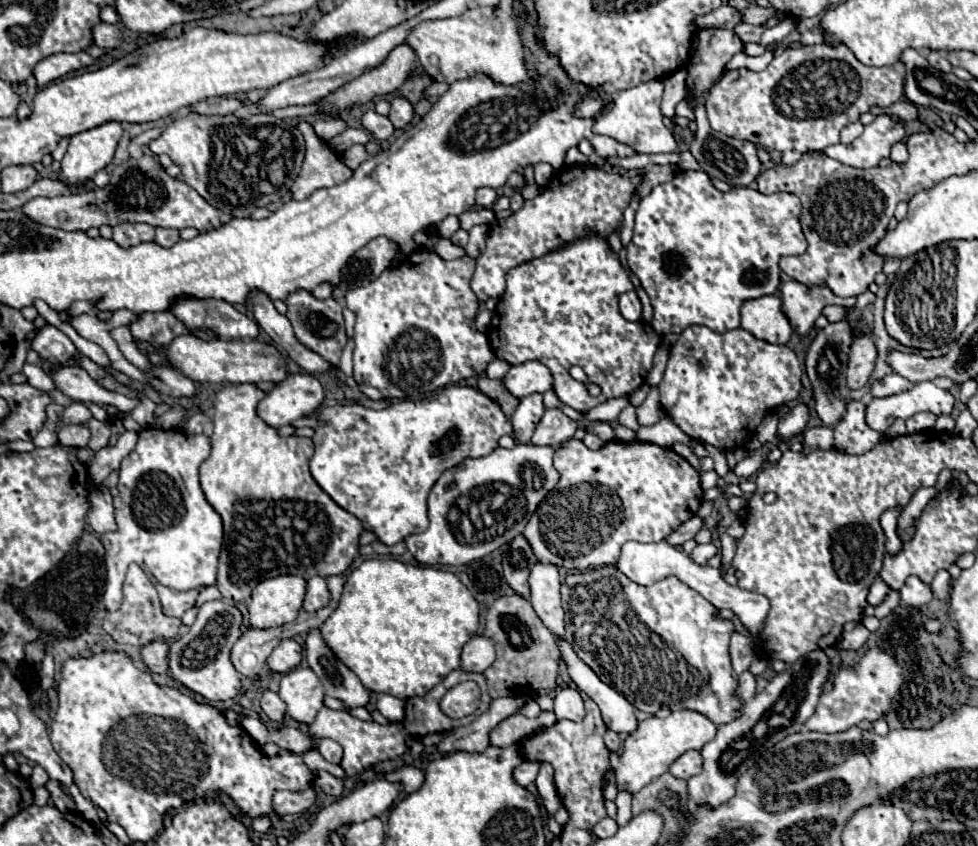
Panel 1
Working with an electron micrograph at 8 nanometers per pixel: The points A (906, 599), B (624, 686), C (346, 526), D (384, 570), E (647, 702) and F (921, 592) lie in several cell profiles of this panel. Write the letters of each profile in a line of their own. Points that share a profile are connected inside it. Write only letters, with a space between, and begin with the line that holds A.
A F
B E
C
D

